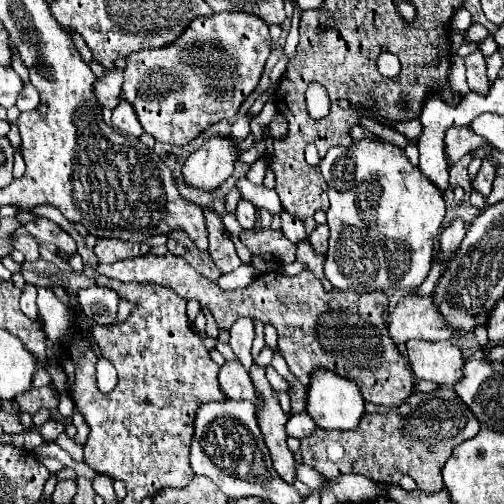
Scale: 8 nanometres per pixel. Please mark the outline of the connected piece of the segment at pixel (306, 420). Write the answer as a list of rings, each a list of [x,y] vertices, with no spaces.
[[[306,411],[290,417],[288,423],[286,423],[286,435],[288,437],[296,437],[296,439],[308,437],[310,433],[314,433],[314,429],[316,429],[316,425],[314,425],[312,417]]]

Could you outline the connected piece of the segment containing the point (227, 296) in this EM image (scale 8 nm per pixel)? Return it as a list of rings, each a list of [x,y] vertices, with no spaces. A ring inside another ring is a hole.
[[[148,253],[110,265],[86,263],[82,275],[94,281],[104,275],[122,283],[134,281],[170,287],[186,301],[196,299],[202,307],[208,307],[220,329],[230,329],[238,317],[254,317],[262,323],[272,323],[278,331],[278,349],[286,359],[288,369],[302,385],[308,385],[314,367],[324,367],[354,381],[360,387],[364,401],[374,405],[400,407],[414,393],[416,377],[388,333],[388,297],[382,291],[372,291],[368,295],[336,289],[324,291],[322,283],[310,271],[302,271],[296,277],[270,271],[256,277],[246,289],[224,291],[216,281],[204,279],[182,257],[172,253],[166,253],[164,257]]]

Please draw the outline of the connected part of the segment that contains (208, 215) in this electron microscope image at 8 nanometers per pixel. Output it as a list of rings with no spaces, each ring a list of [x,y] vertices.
[[[202,209],[206,219],[206,231],[208,231],[208,253],[214,259],[216,267],[222,273],[230,273],[240,267],[240,259],[236,255],[236,247],[232,239],[228,237],[228,231],[220,219],[220,215],[214,209]]]

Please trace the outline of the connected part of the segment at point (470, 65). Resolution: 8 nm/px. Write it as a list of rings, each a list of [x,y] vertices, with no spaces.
[[[476,49],[468,57],[464,57],[464,63],[466,63],[466,79],[470,85],[470,91],[486,93],[492,85],[486,75],[486,55],[480,49]]]

